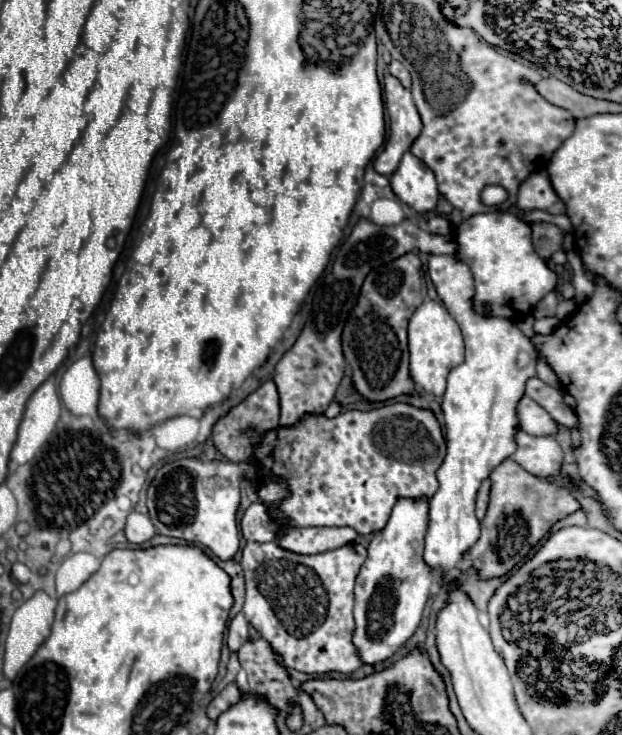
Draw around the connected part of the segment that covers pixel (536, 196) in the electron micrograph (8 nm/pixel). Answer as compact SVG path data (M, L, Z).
M536 171L532 173L524 185L520 185L518 191L518 203L522 211L532 211L532 209L542 209L548 213L566 213L564 201L556 195L552 189L550 177L546 171Z

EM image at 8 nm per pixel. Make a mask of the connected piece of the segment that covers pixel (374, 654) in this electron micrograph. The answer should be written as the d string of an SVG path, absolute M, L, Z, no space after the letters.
M402 497L382 531L368 545L368 559L356 579L356 631L354 645L364 663L378 663L390 657L418 627L424 605L434 583L434 569L422 559L424 535L428 529L428 499Z

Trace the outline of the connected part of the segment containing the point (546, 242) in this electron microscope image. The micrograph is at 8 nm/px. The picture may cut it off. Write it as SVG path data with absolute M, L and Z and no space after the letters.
M532 223L532 243L536 253L548 261L552 257L552 253L556 251L564 251L562 243L564 243L564 233L550 223Z

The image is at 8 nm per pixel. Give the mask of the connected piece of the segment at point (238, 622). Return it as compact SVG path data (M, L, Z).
M238 613L228 627L228 647L230 651L238 651L248 641L248 621L242 613Z

